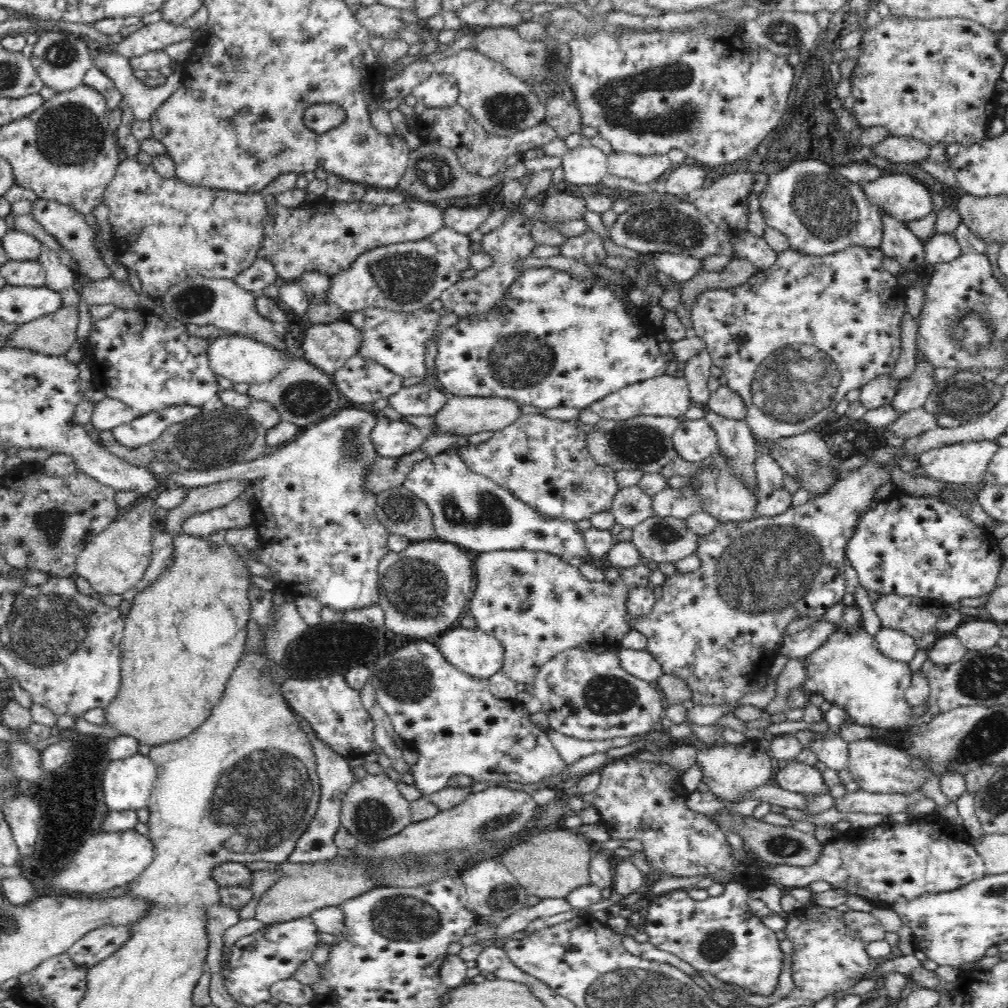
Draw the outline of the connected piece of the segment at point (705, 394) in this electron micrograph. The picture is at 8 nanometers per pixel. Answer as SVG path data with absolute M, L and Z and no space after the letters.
M708 351L701 352L686 363L686 369L680 374L679 379L685 384L693 405L707 409L712 392L708 389L711 370L714 366Z

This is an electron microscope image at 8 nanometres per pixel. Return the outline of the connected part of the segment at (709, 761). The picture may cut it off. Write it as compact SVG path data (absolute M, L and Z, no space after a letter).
M750 739L735 745L720 743L699 749L697 762L702 765L703 781L708 784L711 792L716 794L717 798L724 798L730 802L744 800L744 794L748 790L773 781L776 770L775 759L768 751L766 742Z

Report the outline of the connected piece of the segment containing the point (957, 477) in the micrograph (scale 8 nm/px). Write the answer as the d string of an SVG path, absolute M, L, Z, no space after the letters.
M974 440L966 442L954 442L944 444L940 448L930 448L917 455L919 466L927 472L926 476L943 482L954 484L978 484L992 460L992 457L1000 448L996 440Z

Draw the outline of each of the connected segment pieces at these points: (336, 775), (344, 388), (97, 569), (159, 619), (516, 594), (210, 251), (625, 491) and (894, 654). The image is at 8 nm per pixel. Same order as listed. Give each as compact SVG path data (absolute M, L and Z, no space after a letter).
M297 716L297 718L300 721L302 730L306 732L311 740L314 752L316 753L317 774L321 783L321 795L317 813L308 825L306 832L297 840L295 850L288 856L288 862L296 864L317 863L335 859L341 854L339 847L335 843L335 836L341 825L341 808L344 796L346 796L348 789L354 784L355 780L353 770L348 764L348 759L338 755L332 748L326 747L326 743L316 737L316 733L310 729L310 726L303 722L300 716Z
M358 355L349 358L332 376L332 380L344 401L358 404L387 399L404 387L404 377L388 371L368 357Z
M145 495L128 512L118 515L98 536L93 536L77 556L76 577L86 579L99 595L123 595L141 582L152 558L152 531L158 524L152 520L156 499Z
M183 532L173 540L173 543L175 546L174 564L166 569L166 572L160 576L157 582L154 582L152 586L141 592L128 613L128 620L125 620L126 630L124 630L123 640L121 641L120 688L118 688L115 700L112 700L112 703L104 709L106 714L106 724L104 725L114 728L120 735L128 735L136 739L140 748L144 751L159 744L179 741L184 737L190 736L201 724L204 724L204 721L212 716L212 708L220 702L220 696L224 694L226 683L245 652L247 634L249 633L247 631L247 622L251 616L249 591L253 586L252 575L244 566L242 559L236 555L234 548L227 543L219 547L212 546L208 539L188 536Z
M496 550L482 552L476 560L478 581L470 597L470 614L477 622L477 628L493 635L504 646L505 657L502 672L517 683L533 684L536 673L552 660L553 656L568 648L580 645L612 650L621 647L622 640L631 632L626 623L626 602L629 591L634 587L647 586L653 570L643 563L617 572L603 582L588 581L578 569L563 560L563 557L548 552L531 550Z
M122 157L116 176L114 176L112 182L106 187L103 197L103 204L108 205L109 208L108 225L111 227L113 235L116 261L122 263L122 265L126 265L128 269L132 268L132 270L136 270L142 283L140 292L145 297L154 298L155 300L160 300L169 291L169 288L175 287L182 281L195 276L202 276L209 279L223 278L235 280L241 272L244 272L258 258L258 251L264 244L264 234L266 234L264 222L266 222L265 218L267 217L269 207L266 205L264 196L261 193L248 194L234 190L221 190L221 188L218 190L217 188L200 186L199 184L188 184L176 176L164 178L156 173L152 164L144 165L137 162L134 158Z
M639 484L620 489L614 497L611 511L618 524L632 529L655 516L653 497Z
M882 628L875 640L884 656L900 662L909 663L920 649L918 642L904 632Z

